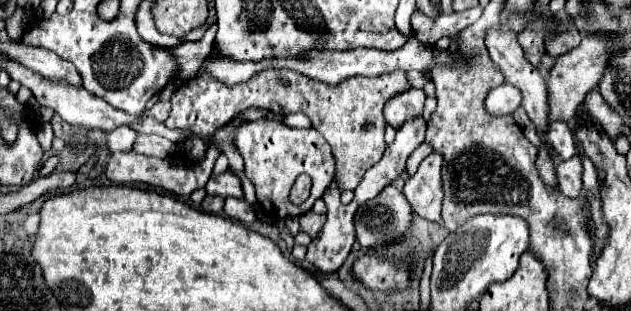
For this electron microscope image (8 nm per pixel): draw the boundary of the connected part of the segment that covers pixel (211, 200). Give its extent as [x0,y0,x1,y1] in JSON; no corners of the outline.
[201,195,223,213]

